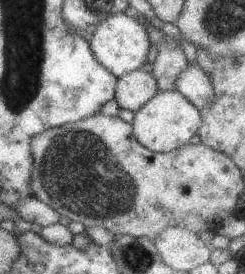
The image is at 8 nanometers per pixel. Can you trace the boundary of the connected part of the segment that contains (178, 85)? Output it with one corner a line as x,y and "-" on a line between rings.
186,64
184,70
176,74
174,90
185,100
188,100
197,110
208,108
212,102
212,86
207,74
196,64

